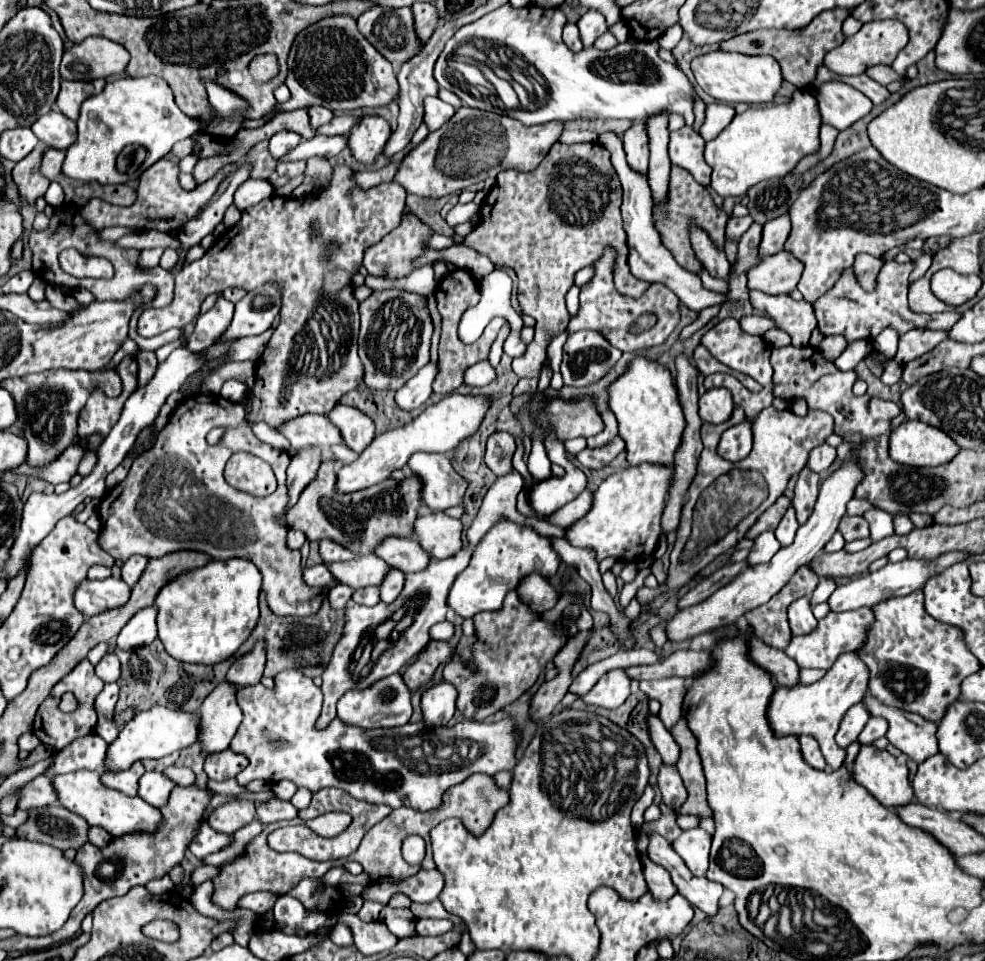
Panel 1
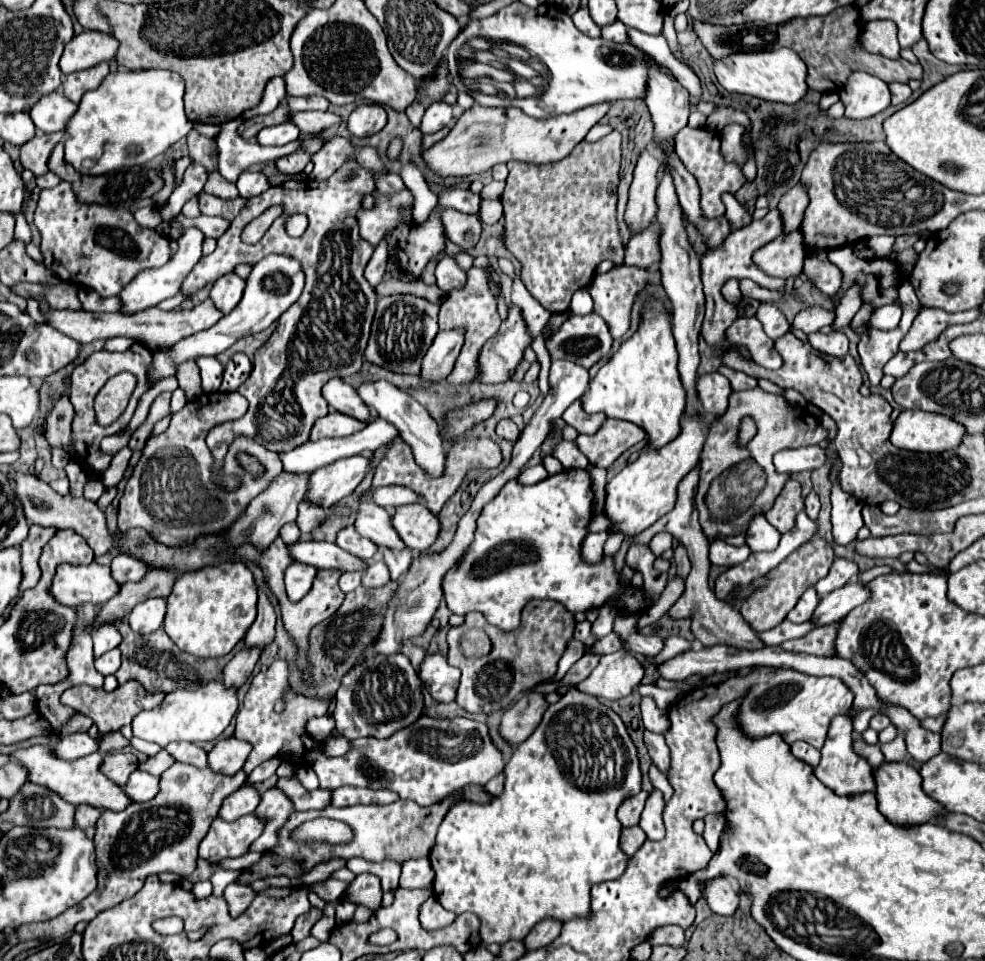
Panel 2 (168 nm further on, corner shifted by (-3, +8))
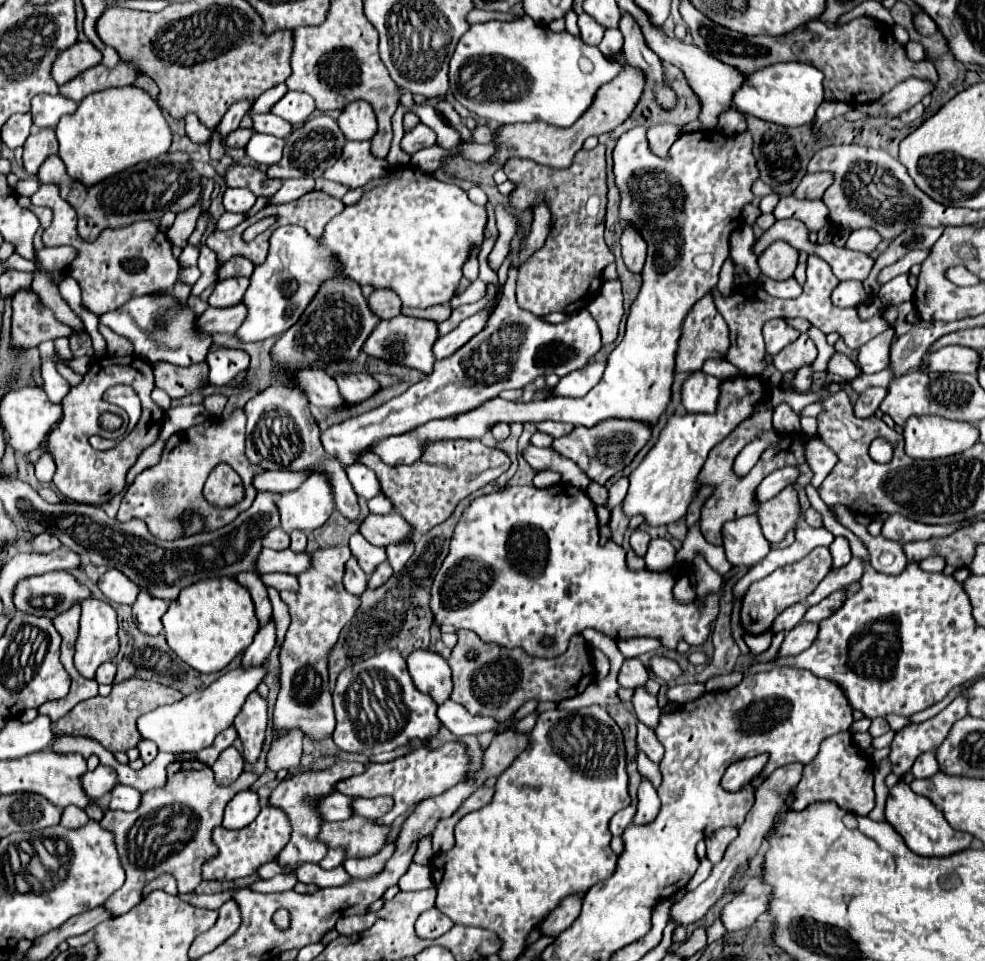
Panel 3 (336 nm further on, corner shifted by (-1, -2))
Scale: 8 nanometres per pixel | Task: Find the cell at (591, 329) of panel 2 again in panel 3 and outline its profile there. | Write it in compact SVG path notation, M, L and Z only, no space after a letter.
M512 262L501 290L499 306L491 316L489 324L459 352L455 352L455 356L437 360L433 372L425 380L409 386L401 396L361 416L329 426L321 434L323 448L341 464L349 466L355 462L355 456L359 452L367 450L377 440L409 432L419 424L425 424L435 418L447 418L469 412L479 404L499 396L499 392L503 390L523 388L537 376L567 376L573 370L585 368L603 346L601 332L593 316L587 310L581 310L561 324L547 324L535 314L519 308L515 293L517 276L518 268Z

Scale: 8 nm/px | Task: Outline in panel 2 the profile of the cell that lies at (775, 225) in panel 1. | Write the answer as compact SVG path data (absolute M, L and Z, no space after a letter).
M799 182L799 186L793 186L779 202L779 212L783 216L785 222L785 232L797 230L801 226L801 218L805 214L805 206L809 204L809 196L807 196L807 188L803 182Z

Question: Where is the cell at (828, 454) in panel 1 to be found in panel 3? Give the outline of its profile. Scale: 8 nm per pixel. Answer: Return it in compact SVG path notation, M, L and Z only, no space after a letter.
M785 466L779 468L775 472L771 472L757 488L757 500L765 502L771 500L779 490L783 490L787 484L793 484L799 476L799 468L797 466Z

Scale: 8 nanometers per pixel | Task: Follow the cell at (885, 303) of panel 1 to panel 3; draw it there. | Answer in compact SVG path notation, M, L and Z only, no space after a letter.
M801 334L795 342L783 348L777 356L773 356L773 364L779 372L797 370L805 364L811 364L817 358L817 348L807 334Z

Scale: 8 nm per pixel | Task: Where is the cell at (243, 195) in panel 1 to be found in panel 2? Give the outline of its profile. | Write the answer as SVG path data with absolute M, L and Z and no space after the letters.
M245 170L237 178L235 186L239 190L239 196L243 196L243 198L251 198L251 196L257 196L257 194L263 194L265 190L269 190L267 178L261 172L249 172L249 170Z

